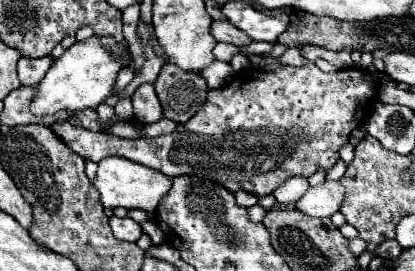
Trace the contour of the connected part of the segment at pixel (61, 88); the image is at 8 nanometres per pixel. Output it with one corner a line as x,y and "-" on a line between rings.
91,36
85,42
73,44
59,56
45,78
35,86
35,96
29,110
35,116
55,116
59,112
81,112
87,108
97,108
107,96
113,94
113,82
117,72
123,68
121,56
123,44
113,42
113,38

